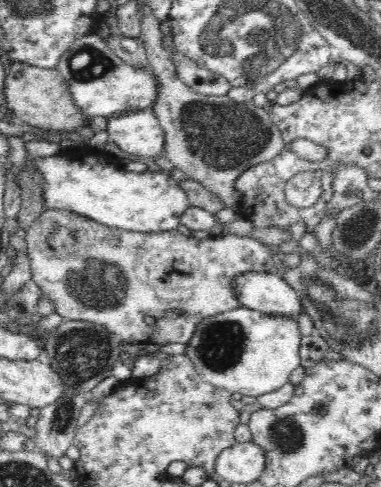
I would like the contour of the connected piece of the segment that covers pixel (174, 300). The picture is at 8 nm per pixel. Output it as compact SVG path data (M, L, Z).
M45 209L45 211L30 225L25 237L28 243L28 257L30 261L31 280L34 281L41 290L41 298L47 298L55 306L55 312L60 314L64 319L83 320L84 322L93 322L105 326L111 333L117 334L126 343L152 343L152 344L172 344L180 342L187 344L191 342L192 335L196 330L197 324L203 319L222 311L240 308L241 304L237 299L237 294L233 290L233 278L237 274L245 272L274 272L274 264L279 262L270 254L267 246L258 240L250 237L238 237L232 234L227 236L204 238L196 240L194 237L184 236L178 230L168 230L160 233L140 233L130 230L113 229L112 227L102 225L99 222L88 219L80 214L69 210Z

